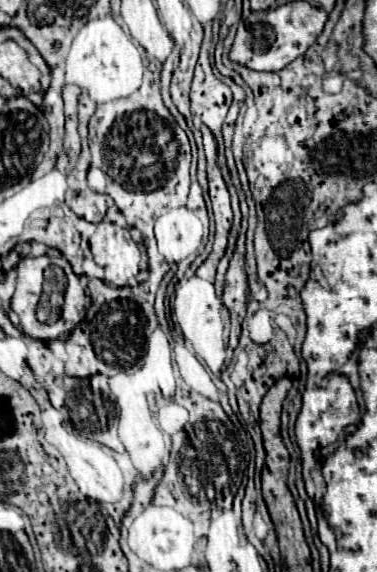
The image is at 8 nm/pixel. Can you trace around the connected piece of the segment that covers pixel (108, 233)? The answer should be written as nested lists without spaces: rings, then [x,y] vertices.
[[[112,222],[96,224],[96,232],[90,236],[90,250],[94,262],[106,272],[106,284],[124,286],[128,278],[138,274],[140,250],[124,228]]]

